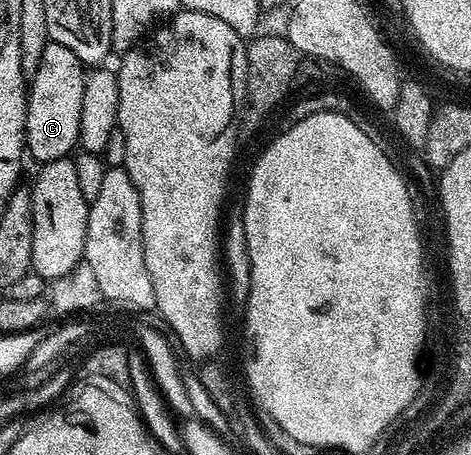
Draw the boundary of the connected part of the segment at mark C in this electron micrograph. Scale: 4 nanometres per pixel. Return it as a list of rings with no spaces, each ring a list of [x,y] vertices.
[[[52,42],[43,50],[43,58],[39,58],[39,66],[28,81],[25,101],[25,147],[38,165],[66,159],[78,147],[79,113],[86,75],[86,65],[74,51]]]

